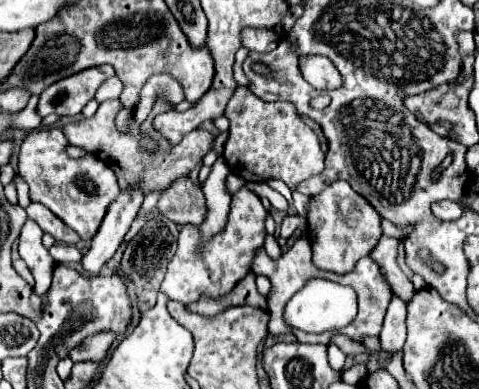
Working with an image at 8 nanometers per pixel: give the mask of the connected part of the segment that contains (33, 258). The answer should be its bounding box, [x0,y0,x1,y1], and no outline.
[18,219,56,295]

